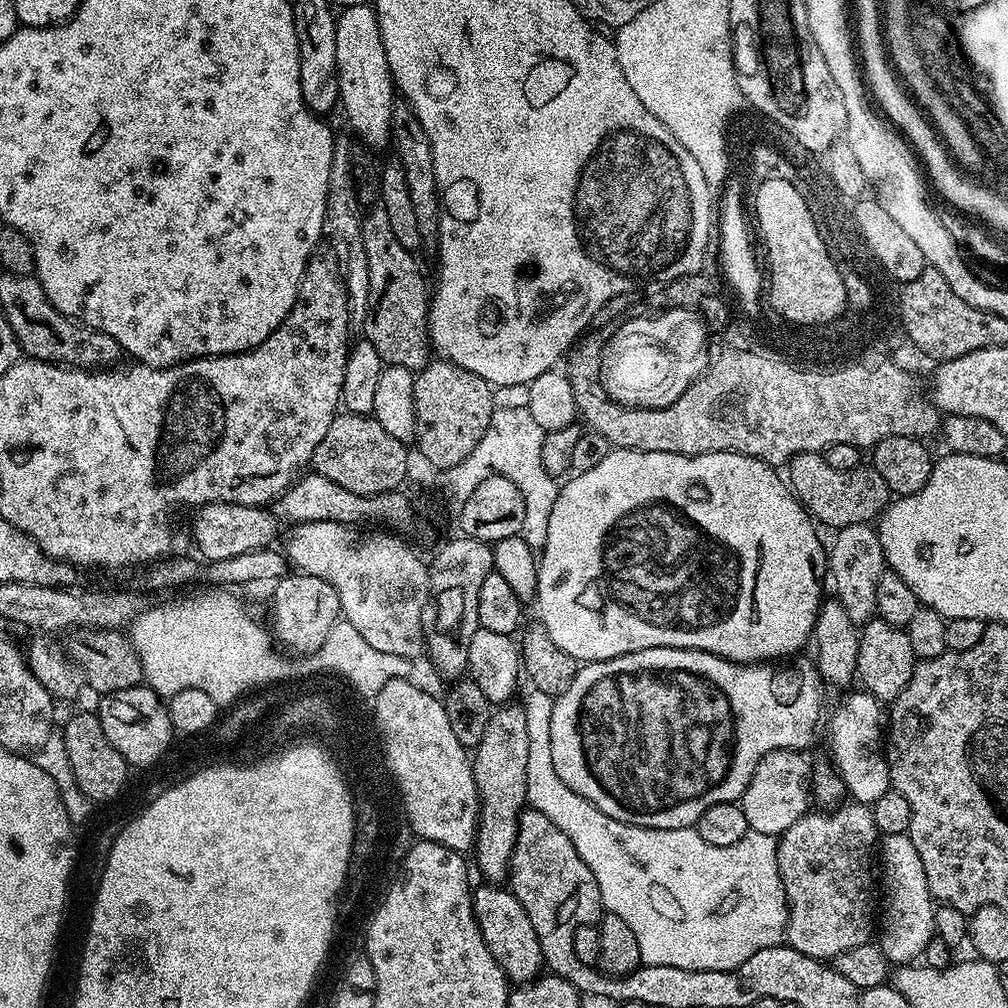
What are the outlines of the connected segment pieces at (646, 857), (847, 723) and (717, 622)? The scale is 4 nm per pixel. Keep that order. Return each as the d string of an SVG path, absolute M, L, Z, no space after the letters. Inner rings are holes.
M548 698L535 699L524 704L526 738L530 741L530 751L526 758L528 804L542 814L546 814L546 818L550 818L550 822L554 822L554 826L558 826L558 830L562 830L562 834L566 834L566 838L570 838L570 842L574 842L574 850L578 850L582 862L586 862L586 866L590 866L590 870L594 874L594 882L598 882L601 905L607 911L618 914L618 918L622 918L622 922L626 922L626 926L630 926L630 930L634 930L634 939L638 942L640 959L645 965L656 970L678 968L682 970L734 970L734 966L742 966L742 962L746 962L746 958L750 958L750 954L758 954L758 950L763 948L773 948L774 945L785 939L788 926L788 899L784 893L784 883L778 870L777 837L749 830L739 842L734 842L734 846L710 846L706 842L702 842L702 838L698 838L695 827L639 828L633 824L623 824L602 814L602 810L598 810L598 806L586 802L586 798L582 798L582 794L574 794L574 790L570 790L570 786L566 786L566 782L562 782L562 778L558 778L558 770L554 770L554 758L550 754L550 714L553 701Z
M857 690L845 698L844 704L837 706L836 713L833 714L832 721L828 724L828 748L832 751L831 763L848 785L851 799L869 806L878 798L882 798L882 794L889 792L892 783L888 773L886 740L882 735L882 728L880 732L880 708L882 708L881 701L875 696L863 690Z
M617 448L606 454L606 458L602 458L602 462L598 462L598 466L594 466L591 470L585 472L577 472L571 477L573 479L568 485L561 487L557 494L557 501L554 502L554 508L550 513L549 525L547 527L546 542L542 551L538 556L537 570L537 588L534 599L534 607L540 611L538 616L539 623L543 624L544 629L550 634L550 638L554 638L554 642L561 650L566 650L566 654L573 656L578 662L591 662L593 660L613 660L619 656L625 656L631 652L638 650L646 650L647 648L697 648L703 652L709 652L715 656L721 656L727 660L732 660L736 664L755 665L757 662L776 662L779 656L792 656L804 643L811 641L814 636L816 627L816 615L820 609L822 601L825 599L826 593L820 585L820 579L826 576L826 548L820 545L820 536L817 525L814 523L808 511L801 506L800 501L792 495L791 488L788 487L785 477L780 476L773 465L759 460L753 456L743 456L737 452L707 452L706 454L698 454L697 456L683 456L682 454L670 454L669 452L639 452L633 448Z

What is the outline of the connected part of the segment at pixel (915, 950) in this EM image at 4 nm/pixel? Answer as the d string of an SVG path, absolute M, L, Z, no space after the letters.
M890 834L883 837L878 844L878 860L884 863L884 921L878 924L878 943L886 954L889 965L908 966L919 961L924 955L926 946L932 940L936 927L934 914L936 908L932 891L926 882L926 870L922 870L922 858L918 858L918 850L914 850L914 842L906 834Z

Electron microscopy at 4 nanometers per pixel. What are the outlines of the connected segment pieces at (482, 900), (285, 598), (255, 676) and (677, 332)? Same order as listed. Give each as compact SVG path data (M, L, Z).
M484 882L481 885L474 892L476 921L484 933L490 954L494 954L494 962L502 966L509 981L527 982L536 979L542 972L538 934L532 932L530 918L522 910L522 902L516 900L516 895L511 890L502 890L499 884Z
M296 570L285 574L275 581L272 592L272 628L271 635L281 649L301 648L302 651L311 653L322 647L326 636L336 621L341 619L342 613L338 594L330 582L317 576Z
M204 592L197 596L180 596L153 608L145 607L130 625L130 639L140 659L147 687L154 689L161 698L178 694L178 690L202 690L210 694L218 706L231 705L245 694L283 681L289 675L285 653L277 650L269 633L265 629L264 632L238 601L227 600L224 596L207 596Z
M688 306L665 308L662 312L647 315L640 316L637 320L625 319L619 325L621 328L608 341L607 339L603 341L600 349L600 385L604 387L604 395L626 408L670 406L710 364L708 350L710 337L704 329L700 329L696 310Z

